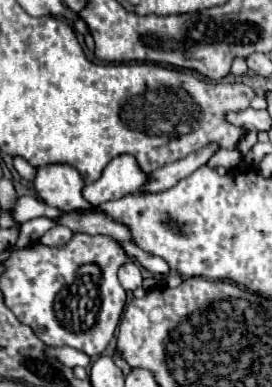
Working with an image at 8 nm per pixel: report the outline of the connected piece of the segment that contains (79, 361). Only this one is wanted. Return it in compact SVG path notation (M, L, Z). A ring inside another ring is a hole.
M47 347L45 353L47 353L49 357L53 357L53 359L57 359L59 363L63 363L63 365L69 367L69 369L73 369L73 367L77 367L77 365L87 367L87 365L91 363L91 359L89 359L85 353L81 353L81 351L73 349L73 347Z

